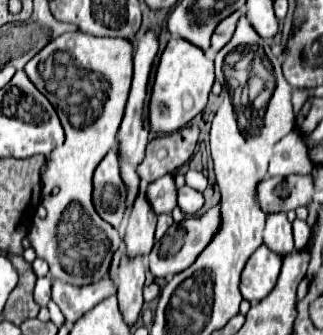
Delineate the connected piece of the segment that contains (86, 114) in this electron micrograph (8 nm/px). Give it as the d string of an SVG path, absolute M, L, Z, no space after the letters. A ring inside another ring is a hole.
M77 31L57 37L25 65L25 73L51 101L65 129L63 147L49 155L49 171L55 177L59 191L41 197L40 203L47 209L47 217L33 221L27 237L37 257L49 263L49 273L71 285L91 285L109 275L113 253L123 241L115 227L99 219L91 195L93 173L113 147L123 119L133 77L133 51L135 47L129 39L93 37ZM101 249L105 251L105 263L91 263Z

